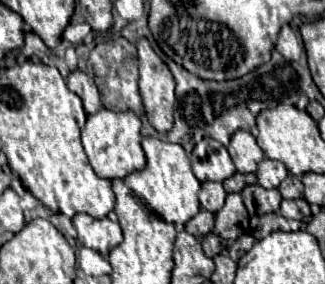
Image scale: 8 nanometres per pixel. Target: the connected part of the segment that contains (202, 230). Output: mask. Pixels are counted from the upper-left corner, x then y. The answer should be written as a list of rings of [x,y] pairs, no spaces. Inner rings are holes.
[[[200,210],[194,218],[190,218],[190,220],[186,222],[186,230],[188,230],[190,234],[194,234],[198,240],[200,240],[204,234],[212,232],[212,228],[214,228],[214,214],[208,212],[208,210]]]

